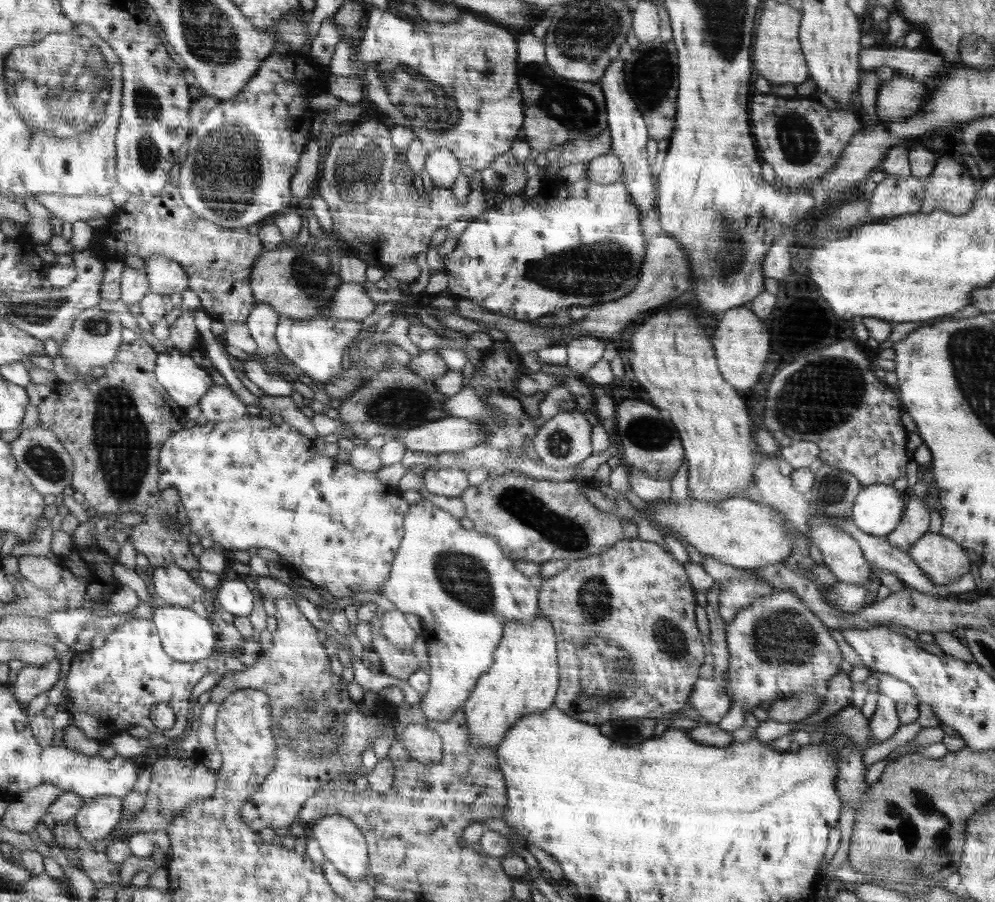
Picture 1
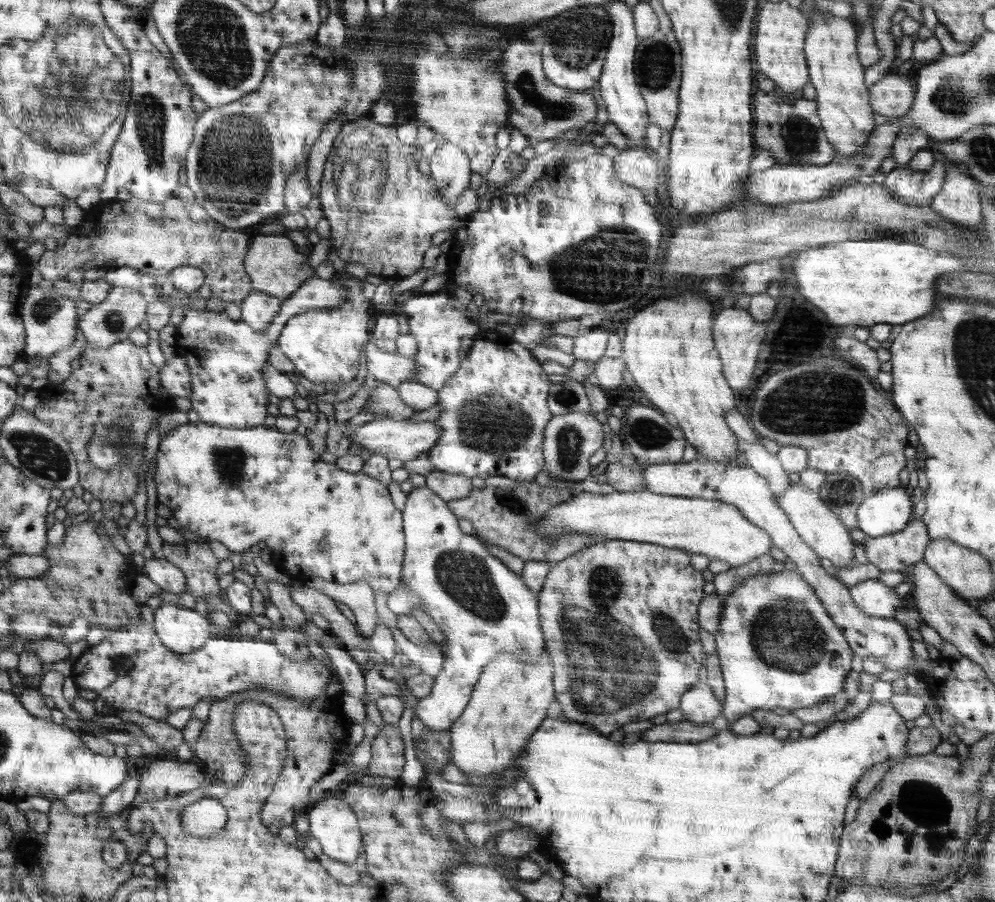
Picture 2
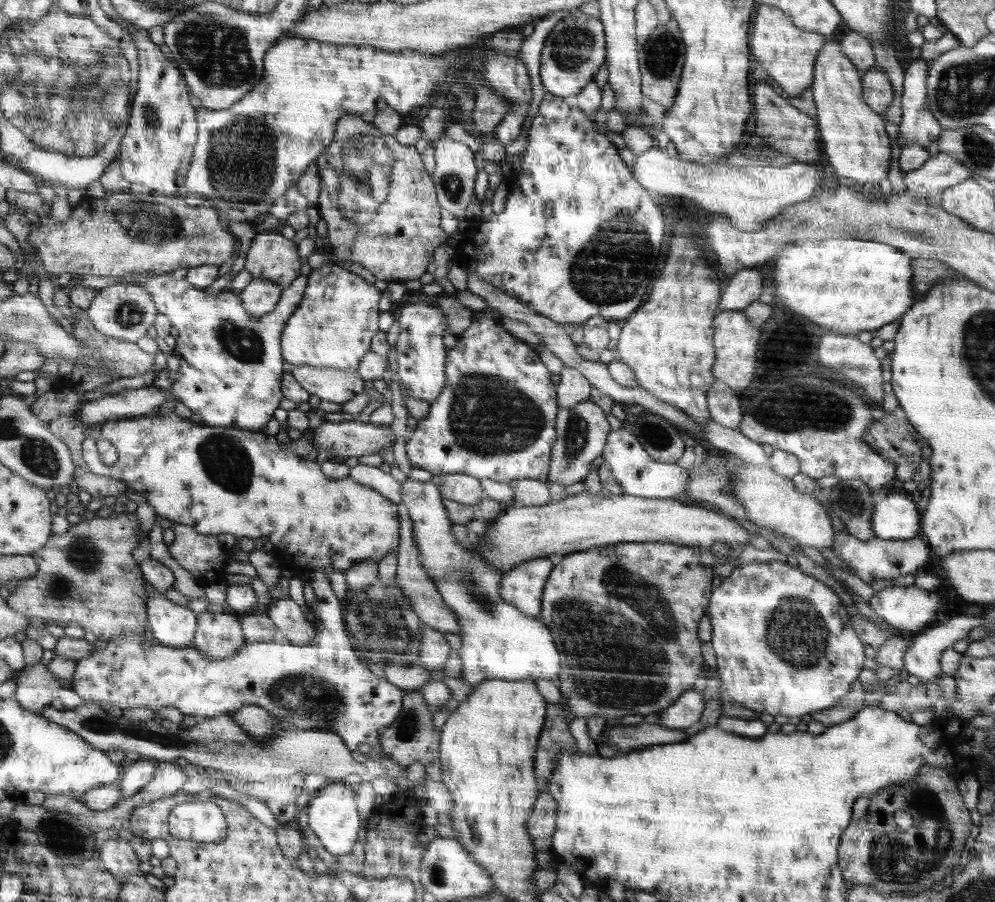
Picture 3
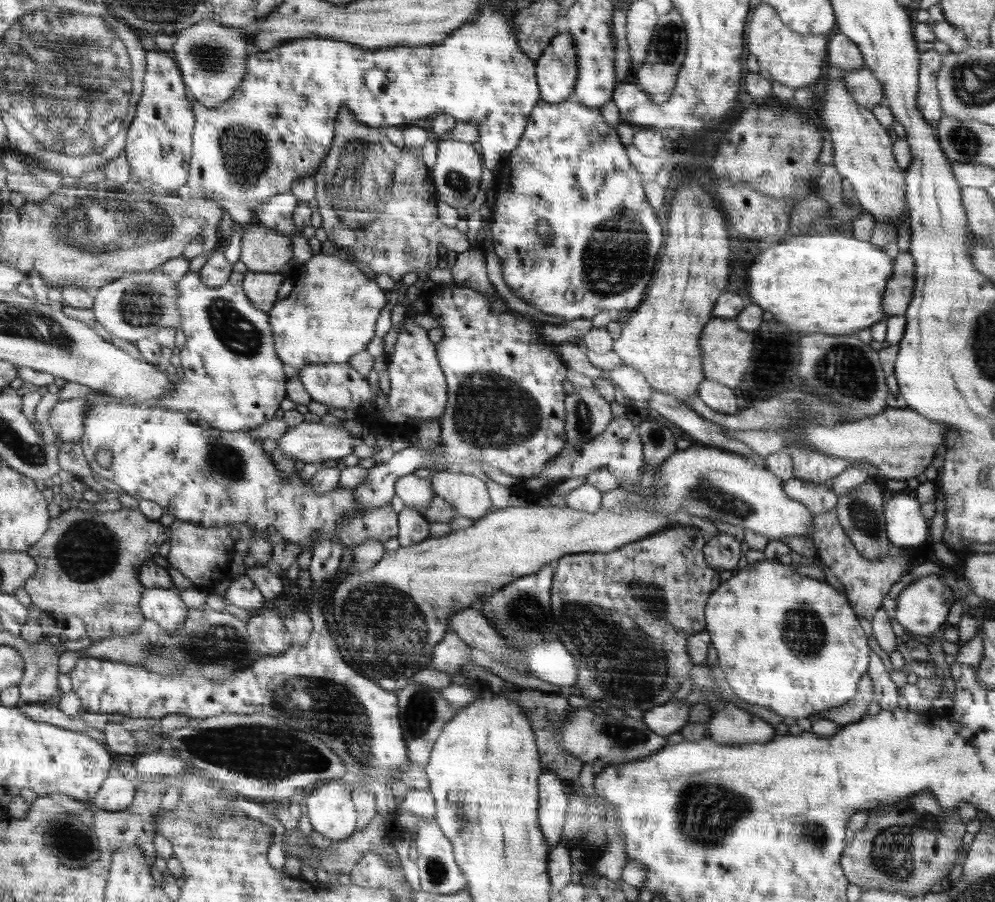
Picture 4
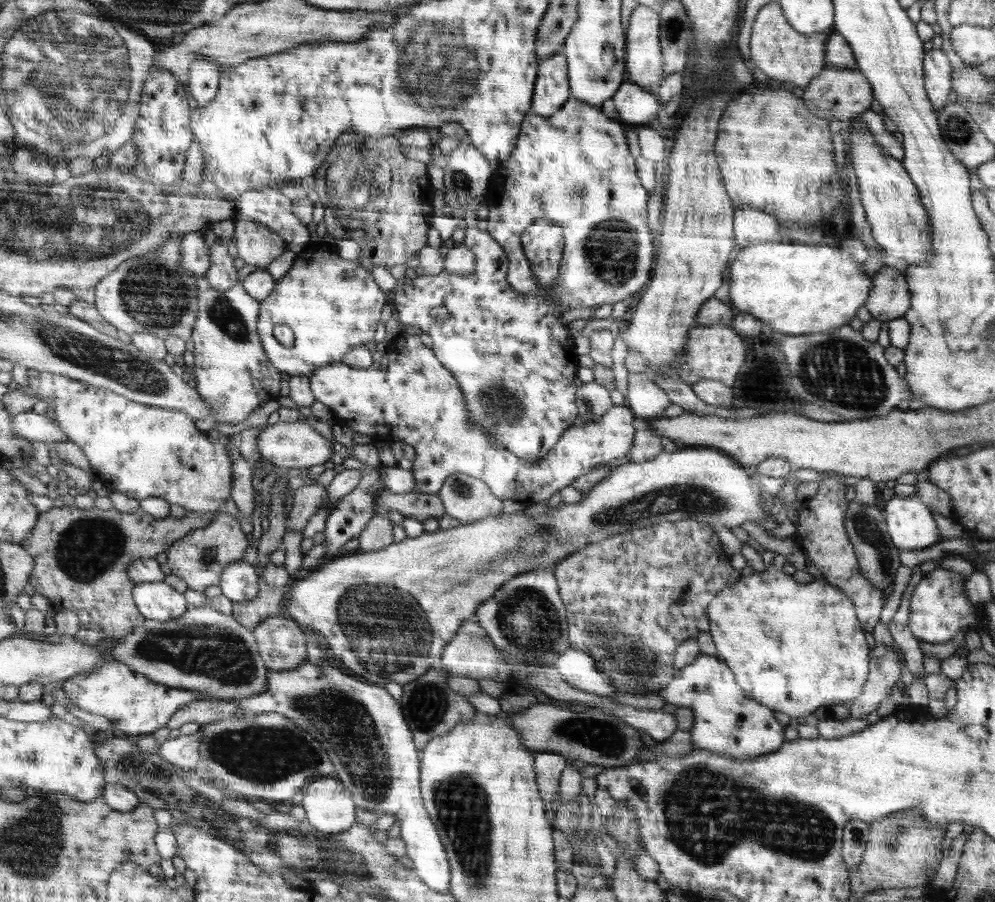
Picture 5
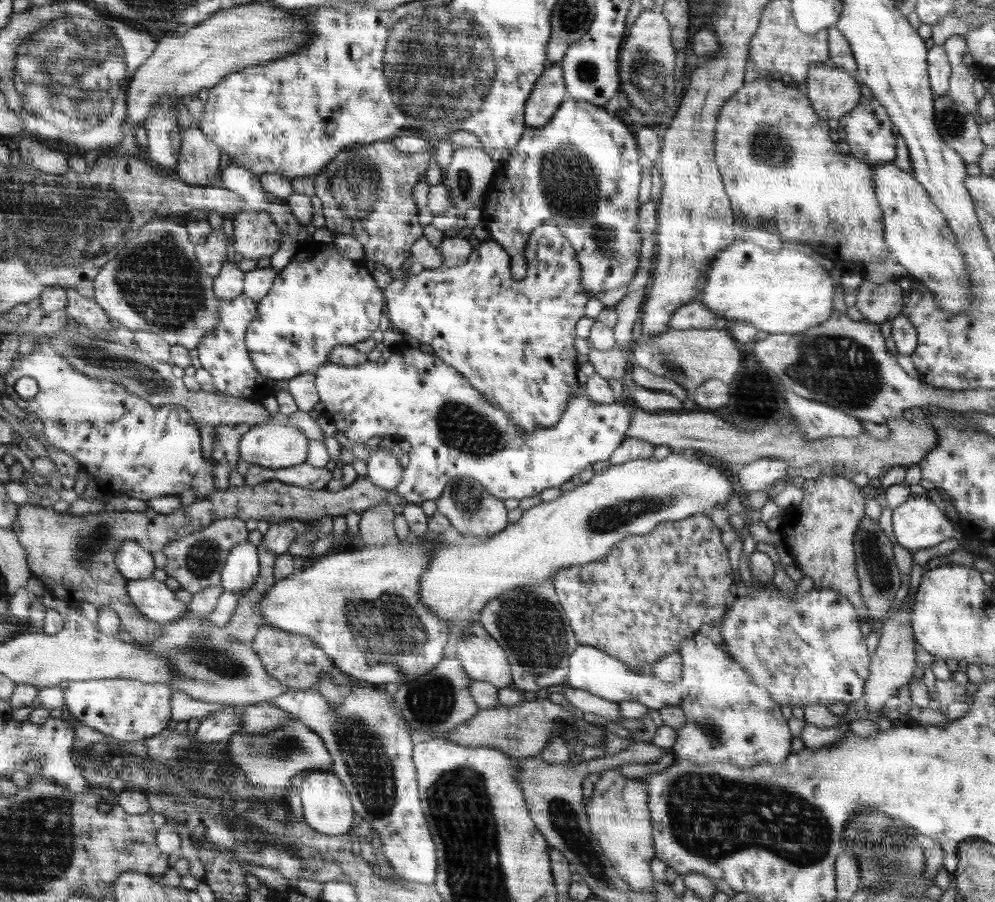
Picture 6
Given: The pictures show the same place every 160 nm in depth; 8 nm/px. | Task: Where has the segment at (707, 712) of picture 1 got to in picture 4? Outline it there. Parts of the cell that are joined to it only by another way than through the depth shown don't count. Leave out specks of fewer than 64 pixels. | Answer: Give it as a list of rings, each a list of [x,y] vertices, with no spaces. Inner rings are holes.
[[[684,699],[664,704],[645,712],[643,722],[651,732],[669,737],[679,733],[681,728],[689,723],[690,707],[690,703]]]

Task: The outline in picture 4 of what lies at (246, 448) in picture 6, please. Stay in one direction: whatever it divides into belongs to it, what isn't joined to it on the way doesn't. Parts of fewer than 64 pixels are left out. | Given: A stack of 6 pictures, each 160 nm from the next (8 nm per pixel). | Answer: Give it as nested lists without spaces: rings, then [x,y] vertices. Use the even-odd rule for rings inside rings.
[[[303,422],[288,427],[277,440],[277,446],[288,458],[303,463],[321,465],[324,460],[341,460],[352,454],[352,448],[361,439],[354,439],[344,427],[331,427],[322,423]]]

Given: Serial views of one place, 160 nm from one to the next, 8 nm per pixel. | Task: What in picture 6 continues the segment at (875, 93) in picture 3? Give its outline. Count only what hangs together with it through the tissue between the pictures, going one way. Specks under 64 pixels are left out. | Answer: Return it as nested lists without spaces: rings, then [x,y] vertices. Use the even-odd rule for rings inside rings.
[[[816,65],[808,72],[806,92],[815,112],[824,120],[840,120],[860,102],[860,86],[847,69]]]

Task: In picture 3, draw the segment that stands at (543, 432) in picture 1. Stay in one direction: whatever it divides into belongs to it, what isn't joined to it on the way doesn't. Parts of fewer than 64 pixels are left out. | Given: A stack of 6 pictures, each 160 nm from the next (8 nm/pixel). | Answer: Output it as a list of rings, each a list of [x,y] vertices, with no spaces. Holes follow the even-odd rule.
[[[590,399],[583,400],[572,408],[560,410],[559,420],[555,427],[558,429],[558,438],[551,450],[547,486],[548,482],[565,487],[576,484],[576,482],[583,482],[591,470],[592,461],[602,454],[608,433],[611,431],[610,425],[606,421],[606,413],[603,408],[600,408],[600,405]]]

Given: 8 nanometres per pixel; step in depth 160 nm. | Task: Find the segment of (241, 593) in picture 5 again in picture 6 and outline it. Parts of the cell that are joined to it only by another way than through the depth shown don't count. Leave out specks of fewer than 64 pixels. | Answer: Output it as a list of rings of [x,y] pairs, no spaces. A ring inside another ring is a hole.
[[[240,543],[227,556],[227,562],[221,572],[220,586],[223,590],[239,592],[248,588],[259,575],[259,556],[257,546]]]

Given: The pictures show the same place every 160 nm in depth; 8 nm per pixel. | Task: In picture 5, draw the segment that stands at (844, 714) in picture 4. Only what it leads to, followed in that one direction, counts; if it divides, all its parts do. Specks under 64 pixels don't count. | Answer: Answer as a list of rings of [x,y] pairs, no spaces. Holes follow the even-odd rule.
[[[880,644],[874,646],[871,652],[871,677],[859,699],[855,699],[850,706],[850,716],[864,718],[877,711],[880,702],[896,692],[896,685],[900,683],[900,660],[902,652],[898,646],[889,647]]]

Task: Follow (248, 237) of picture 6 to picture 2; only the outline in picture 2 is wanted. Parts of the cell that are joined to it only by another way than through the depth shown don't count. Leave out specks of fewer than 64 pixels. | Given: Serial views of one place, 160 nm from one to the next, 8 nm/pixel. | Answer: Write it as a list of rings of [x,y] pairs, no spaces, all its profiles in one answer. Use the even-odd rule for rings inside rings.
[[[286,235],[254,236],[251,251],[248,252],[247,273],[251,277],[252,290],[267,292],[269,295],[286,300],[302,287],[308,279],[316,277],[315,270],[308,266],[308,256],[298,252],[296,244]]]

